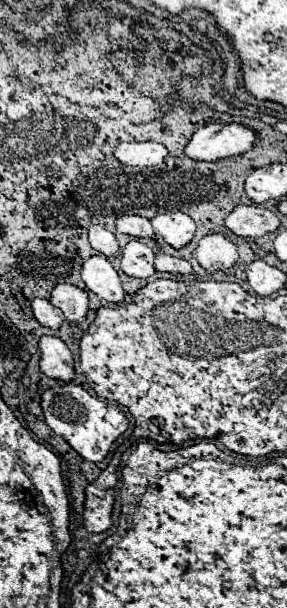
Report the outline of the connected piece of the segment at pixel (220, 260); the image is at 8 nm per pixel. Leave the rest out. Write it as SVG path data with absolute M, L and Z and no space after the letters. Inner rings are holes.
M221 232L207 234L197 244L197 260L207 272L227 270L237 262L237 246Z

